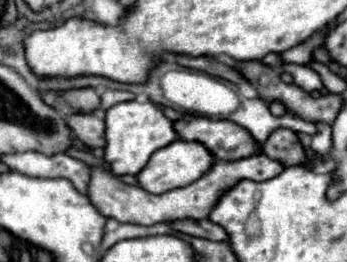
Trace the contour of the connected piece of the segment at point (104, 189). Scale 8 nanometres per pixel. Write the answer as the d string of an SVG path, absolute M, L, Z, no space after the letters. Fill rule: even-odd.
M265 153L247 157L247 159L239 159L239 161L229 161L229 163L215 161L211 171L205 173L195 183L191 183L187 187L171 189L171 191L161 193L161 195L153 195L141 187L127 185L127 183L119 181L117 177L105 173L101 167L91 167L91 171L93 173L91 173L91 181L89 181L89 199L105 217L113 217L121 223L155 225L161 221L177 221L177 219L187 219L187 217L195 219L195 221L207 219L209 211L213 209L217 199L223 195L223 191L233 187L233 183L237 183L241 179L251 179L251 181L273 179L283 171L283 165L275 159L269 159Z

